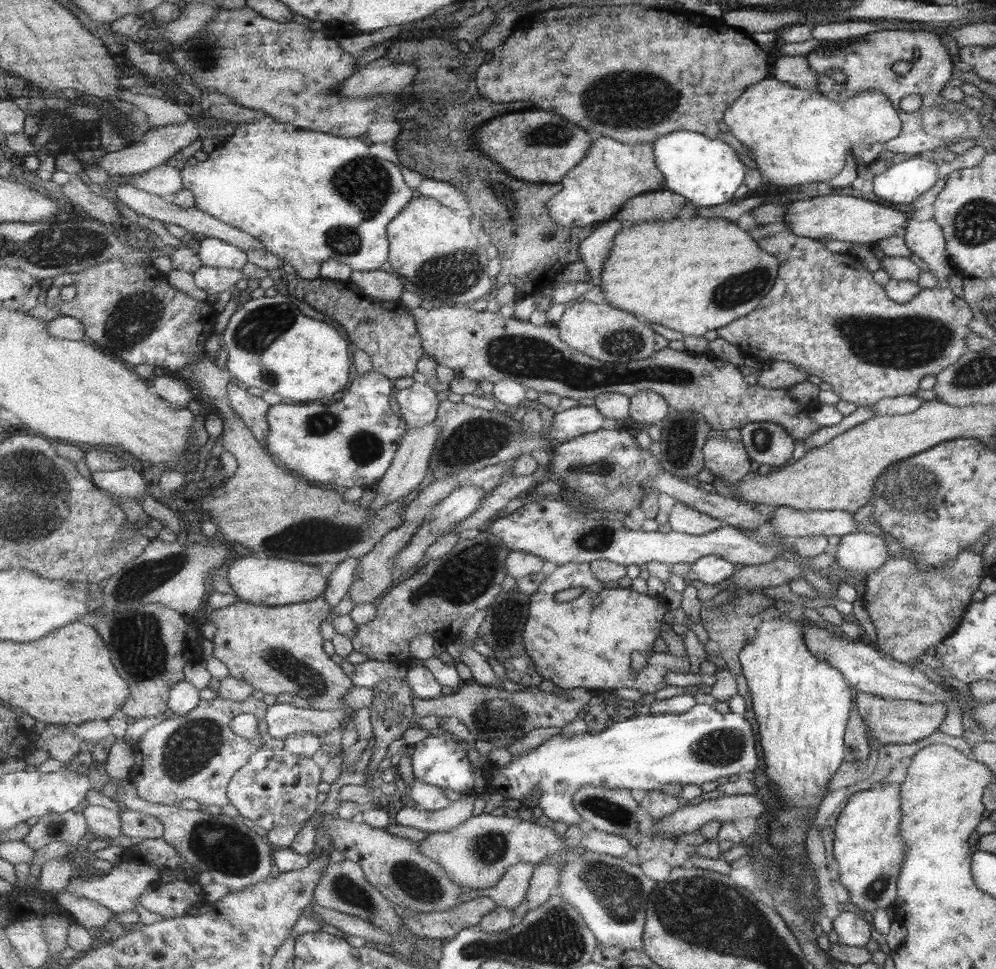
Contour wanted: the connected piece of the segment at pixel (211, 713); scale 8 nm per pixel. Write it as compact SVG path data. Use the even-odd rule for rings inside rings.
M217 695L211 701L202 700L187 716L173 716L148 730L139 742L131 744L136 759L129 779L136 785L140 797L160 807L180 805L187 798L204 807L227 806L230 803L228 786L231 779L248 763L251 755L263 746L259 734L254 740L247 740L232 730L234 719L241 714L264 717L268 714L268 705L253 696L243 702L235 702Z

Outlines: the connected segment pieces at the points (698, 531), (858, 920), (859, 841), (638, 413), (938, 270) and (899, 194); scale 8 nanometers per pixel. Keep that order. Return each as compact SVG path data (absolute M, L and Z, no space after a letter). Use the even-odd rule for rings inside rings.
M679 502L671 507L668 523L671 530L693 536L704 535L720 527L719 519L707 516Z
M841 911L832 920L838 936L838 944L850 947L864 947L871 938L871 927L865 918L849 911Z
M876 782L867 790L853 793L842 804L839 816L834 823L834 839L832 853L839 870L837 882L841 883L849 893L849 902L860 908L873 912L875 908L887 909L897 896L897 882L902 869L903 858L906 857L908 846L899 836L902 822L901 786L898 782Z
M651 390L635 393L629 397L628 416L631 420L650 426L657 424L669 413L669 406L659 394Z
M909 217L903 234L904 244L911 254L927 264L931 270L929 274L936 279L960 275L947 254L942 230L933 219L915 220Z
M913 156L892 164L885 172L870 179L873 194L891 205L909 204L936 180L941 162L931 160L931 156Z

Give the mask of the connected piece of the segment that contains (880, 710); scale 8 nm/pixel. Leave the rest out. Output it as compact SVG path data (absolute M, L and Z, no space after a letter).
M859 691L856 692L855 702L856 712L862 719L864 727L867 727L868 746L877 748L887 744L911 744L927 738L938 730L947 712L947 708L942 704L927 706L911 700L882 699Z

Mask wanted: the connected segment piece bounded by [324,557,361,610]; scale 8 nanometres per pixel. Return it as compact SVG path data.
M346 558L337 565L337 568L328 576L329 586L325 590L325 598L327 604L331 606L331 610L347 596L351 586L353 585L353 574L360 565L361 558Z

